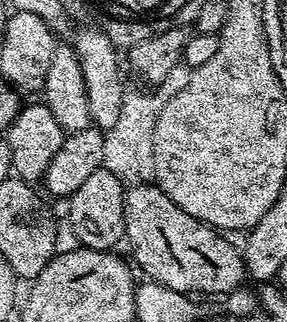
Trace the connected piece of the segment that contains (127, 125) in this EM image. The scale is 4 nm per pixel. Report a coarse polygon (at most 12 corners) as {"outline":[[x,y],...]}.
{"outline":[[174,66],[153,90],[125,93],[102,166],[149,183],[158,115],[190,82]]}

